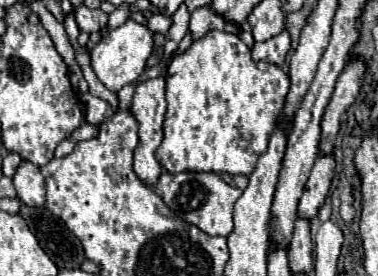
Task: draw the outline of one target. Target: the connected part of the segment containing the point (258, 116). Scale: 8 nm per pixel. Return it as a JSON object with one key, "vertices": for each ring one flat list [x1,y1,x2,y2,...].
{"vertices":[[212,30,208,32,204,38,192,42,192,46,176,56,172,60,172,64,168,66,168,72,166,72,166,100,168,100,168,110,166,110,166,118,164,118,164,140,162,144,158,146,156,150,156,160,162,162,162,166,170,172,170,174,176,174,176,172,186,172,186,170,192,170,192,172,228,172,230,176,238,176,238,174,252,174,254,166,256,166,256,160,258,160,258,154,266,152,268,148,268,136,272,134,272,128,276,124,276,118,282,110,282,104,284,104,284,98,288,94,288,74,282,72,280,66,276,64,266,64,266,62,258,62,254,64,252,58,250,58,250,48,236,36,236,34,230,34,230,32,222,32,222,30]]}

